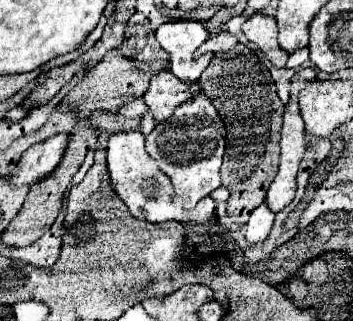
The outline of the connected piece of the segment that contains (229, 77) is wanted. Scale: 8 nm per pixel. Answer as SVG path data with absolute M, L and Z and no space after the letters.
M237 43L233 51L229 53L215 53L211 63L205 67L197 81L203 95L209 95L213 101L217 113L221 115L225 129L227 129L227 155L223 159L221 167L221 183L229 187L231 195L227 201L227 213L237 225L245 225L249 219L249 213L265 201L267 187L271 185L271 179L275 177L277 165L279 165L279 139L281 139L281 115L283 115L283 103L277 97L275 83L271 79L269 69L259 61L253 49L249 49L243 43Z

